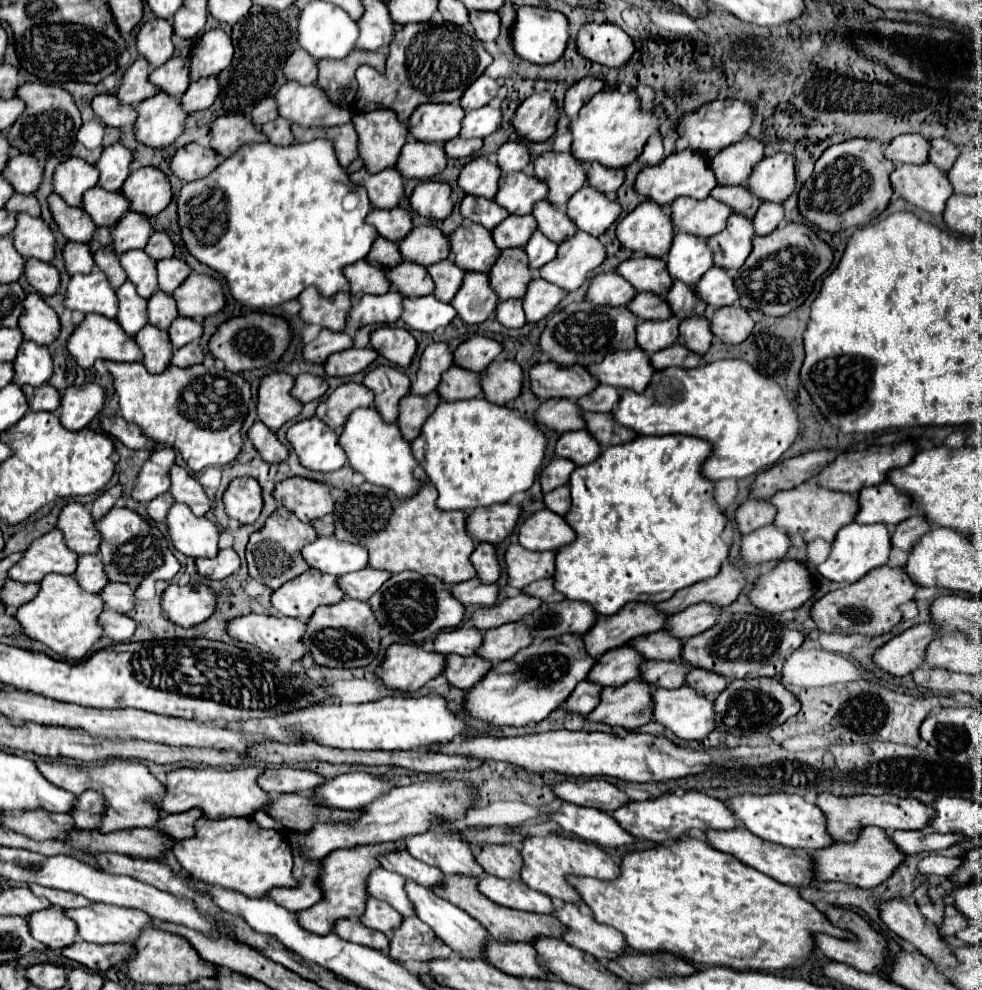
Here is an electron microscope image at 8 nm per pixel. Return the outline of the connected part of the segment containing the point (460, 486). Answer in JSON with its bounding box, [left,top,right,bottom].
[411,397,547,513]

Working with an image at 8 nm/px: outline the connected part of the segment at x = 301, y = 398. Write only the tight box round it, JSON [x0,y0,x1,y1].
[291,373,327,403]

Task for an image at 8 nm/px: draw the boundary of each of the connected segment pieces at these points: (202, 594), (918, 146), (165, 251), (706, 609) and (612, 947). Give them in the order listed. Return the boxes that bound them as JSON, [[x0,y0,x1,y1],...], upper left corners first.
[[161,585,215,627],[885,135,929,165],[145,231,175,261],[665,603,721,641],[553,903,627,961]]

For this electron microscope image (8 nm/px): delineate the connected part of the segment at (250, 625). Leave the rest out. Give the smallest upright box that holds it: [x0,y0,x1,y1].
[227,615,307,659]

